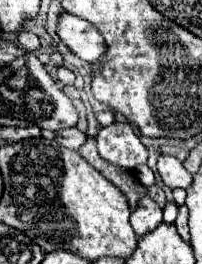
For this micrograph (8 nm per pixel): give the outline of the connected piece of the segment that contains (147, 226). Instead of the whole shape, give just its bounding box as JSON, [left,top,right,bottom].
[132,196,162,238]

